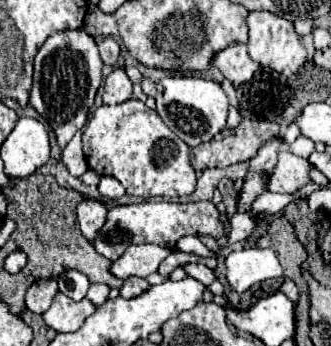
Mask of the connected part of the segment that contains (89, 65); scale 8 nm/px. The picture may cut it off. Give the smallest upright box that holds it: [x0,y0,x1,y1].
[29,28,103,148]

